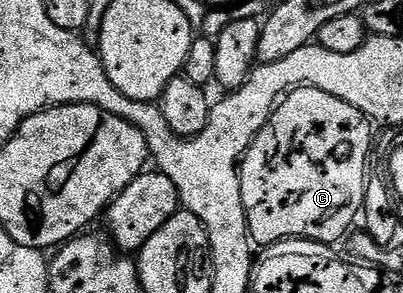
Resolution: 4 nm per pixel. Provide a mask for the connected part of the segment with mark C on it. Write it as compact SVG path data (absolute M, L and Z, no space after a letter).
M298 87L290 91L274 107L274 111L265 123L263 129L256 136L256 140L249 146L248 152L242 157L240 166L240 195L243 196L244 214L248 220L250 239L261 248L271 246L277 242L295 240L319 240L321 238L333 238L337 241L337 234L345 233L345 226L356 223L356 216L363 206L365 198L368 197L369 161L372 155L371 136L372 123L361 110L355 108L346 101L339 100L334 94L323 92L313 87Z

